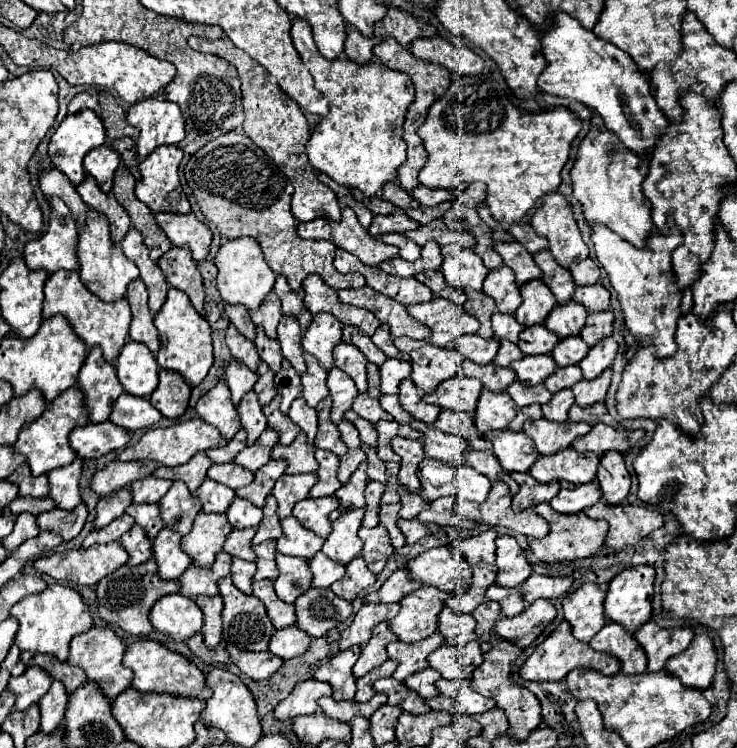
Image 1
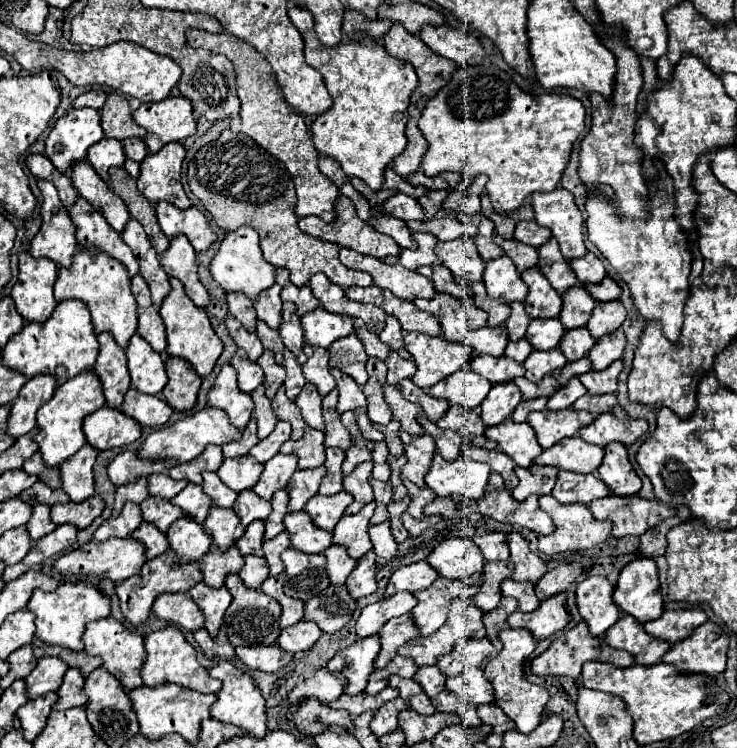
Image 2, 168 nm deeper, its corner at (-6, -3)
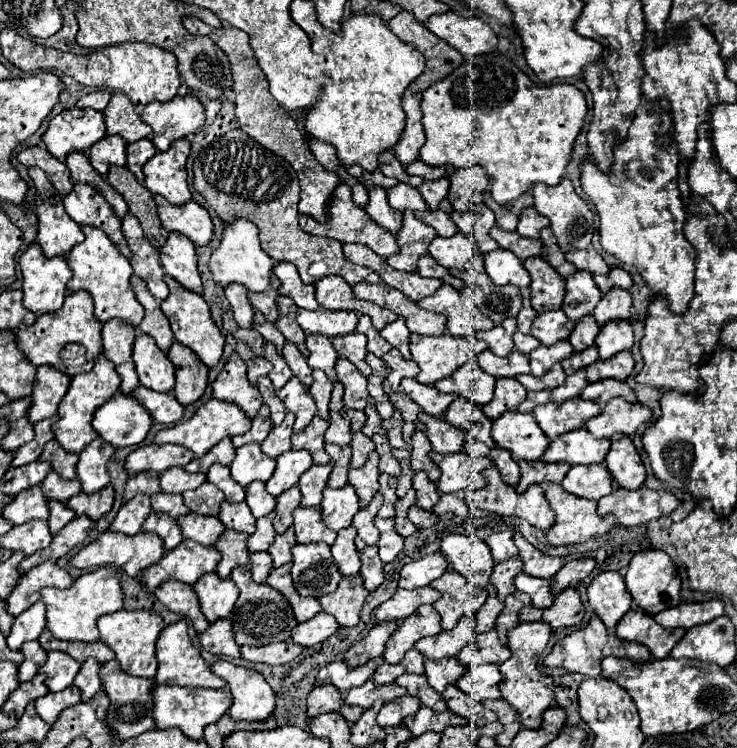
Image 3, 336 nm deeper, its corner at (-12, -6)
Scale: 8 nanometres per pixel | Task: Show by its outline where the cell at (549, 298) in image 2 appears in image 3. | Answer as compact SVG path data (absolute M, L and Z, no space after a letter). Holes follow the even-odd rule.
M530 257L524 261L524 267L532 277L532 307L538 313L560 309L564 299L564 279L554 271L554 267L550 267L544 257Z

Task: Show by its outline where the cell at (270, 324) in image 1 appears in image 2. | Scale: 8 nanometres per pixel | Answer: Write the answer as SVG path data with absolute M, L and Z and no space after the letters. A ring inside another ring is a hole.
M274 284L266 292L262 292L262 296L258 296L258 300L254 302L254 308L256 308L258 320L266 322L272 330L278 330L280 328L280 316L282 316L280 286Z

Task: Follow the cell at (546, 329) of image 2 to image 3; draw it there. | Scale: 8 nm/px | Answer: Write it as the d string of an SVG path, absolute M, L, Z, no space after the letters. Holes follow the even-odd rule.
M564 311L540 313L532 323L532 335L542 345L554 345L562 339L568 339L574 323L564 315Z

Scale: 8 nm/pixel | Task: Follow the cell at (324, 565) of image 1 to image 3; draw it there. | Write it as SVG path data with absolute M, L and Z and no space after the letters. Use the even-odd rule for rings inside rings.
M346 527L346 529L338 531L338 539L332 545L332 555L334 555L342 575L356 575L360 571L360 557L358 557L354 539L356 539L356 529Z

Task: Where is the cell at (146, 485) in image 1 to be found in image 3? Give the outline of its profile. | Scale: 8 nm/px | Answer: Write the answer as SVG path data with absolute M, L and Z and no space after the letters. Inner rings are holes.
M172 467L162 473L160 487L164 493L184 493L186 489L198 489L206 481L206 473L188 473L182 467Z

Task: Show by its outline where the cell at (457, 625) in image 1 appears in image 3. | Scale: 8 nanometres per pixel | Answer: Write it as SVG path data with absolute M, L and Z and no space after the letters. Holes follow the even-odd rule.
M488 585L488 599L486 603L482 605L482 609L478 611L478 625L476 625L476 633L484 633L484 631L490 631L494 629L494 623L496 623L496 617L500 615L504 603L498 601L496 593L494 593L494 587Z

